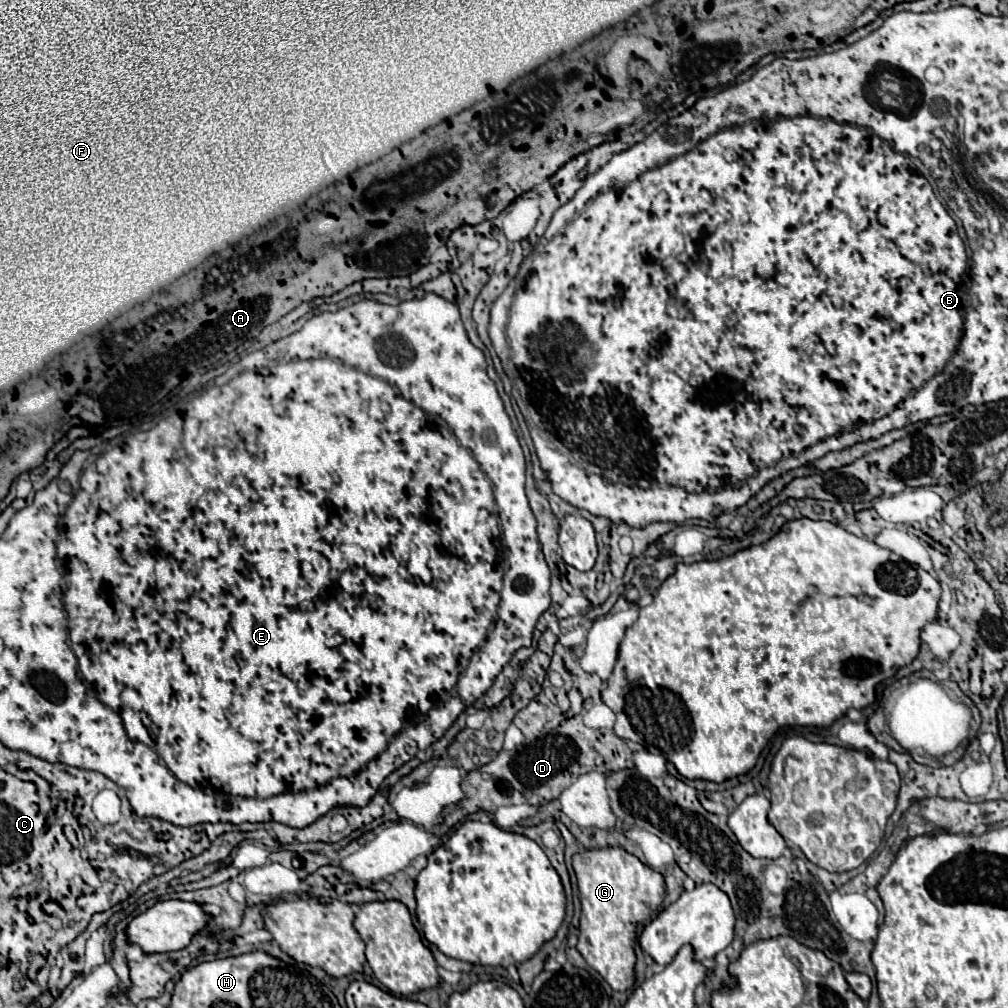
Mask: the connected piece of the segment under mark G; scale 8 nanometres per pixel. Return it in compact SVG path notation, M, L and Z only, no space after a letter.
M620 847L586 849L572 857L572 865L582 899L578 951L614 991L626 991L636 983L636 927L654 915L652 909L662 905L664 877Z

